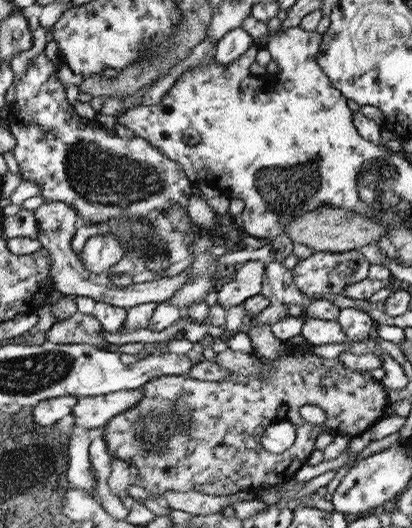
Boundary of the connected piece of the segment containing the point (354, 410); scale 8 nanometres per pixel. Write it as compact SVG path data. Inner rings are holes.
M286 342L286 348L288 353L281 359L270 360L266 358L258 358L263 361L263 363L268 363L272 365L276 371L274 373L274 379L256 379L254 377L244 377L243 375L234 374L230 379L224 379L224 381L206 381L194 379L187 375L168 375L159 376L158 378L153 378L150 382L146 383L143 387L143 397L142 402L138 402L138 406L134 408L126 409L123 413L113 416L104 427L101 428L104 440L106 441L109 453L115 458L121 458L124 462L127 462L130 468L135 468L137 470L137 477L135 478L134 484L144 487L148 492L150 498L157 498L162 496L164 492L188 492L189 490L196 490L202 492L202 494L210 494L210 496L228 496L236 492L253 491L260 492L265 489L270 489L271 487L277 487L282 482L287 482L290 479L296 477L297 469L300 469L303 465L308 464L309 456L315 449L315 442L318 436L324 431L330 431L332 434L346 435L350 438L362 434L364 431L369 430L378 420L380 416L383 416L385 410L390 406L390 401L388 397L388 392L386 392L386 387L383 386L380 379L376 379L371 375L369 370L367 371L352 371L347 369L340 363L338 358L318 358L311 352L313 349L312 345L306 349L288 349L290 347L301 347L298 344L288 345ZM314 404L325 412L326 419L322 423L314 423L313 421L303 418L301 416L301 407L305 405ZM280 406L288 406L286 410L285 419L295 428L295 439L290 448L287 448L284 452L279 452L278 454L272 454L268 452L261 443L261 438L263 437L264 431L275 421L279 420L278 408Z

